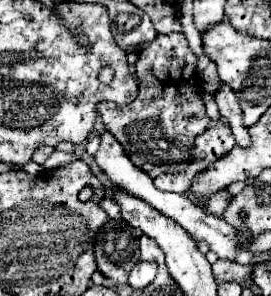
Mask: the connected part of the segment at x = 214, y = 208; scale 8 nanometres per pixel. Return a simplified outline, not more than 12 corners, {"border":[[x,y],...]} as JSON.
{"border":[[226,190],[214,194],[208,206],[208,214],[222,214],[230,204]]}

